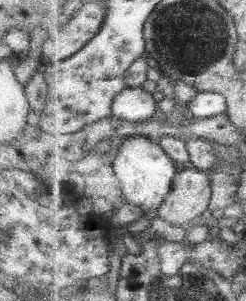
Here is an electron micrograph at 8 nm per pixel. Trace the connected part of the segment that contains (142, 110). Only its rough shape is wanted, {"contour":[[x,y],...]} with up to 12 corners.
{"contour":[[127,87],[115,98],[112,114],[145,122],[157,112],[153,92]]}

